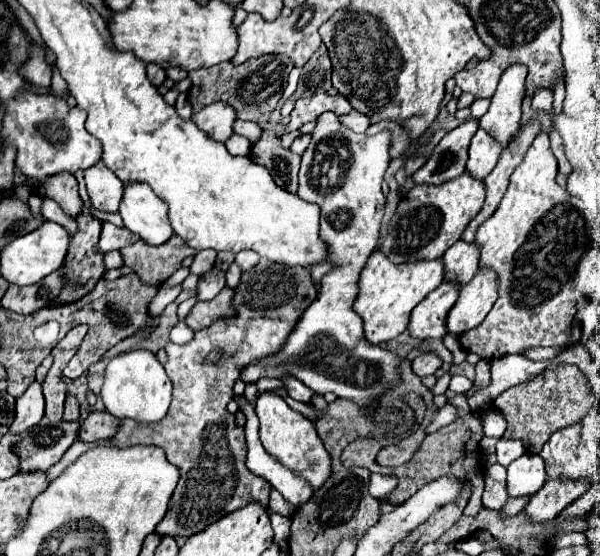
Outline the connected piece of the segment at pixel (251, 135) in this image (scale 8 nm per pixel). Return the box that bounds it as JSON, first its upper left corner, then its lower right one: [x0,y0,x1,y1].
[233,121,261,143]

